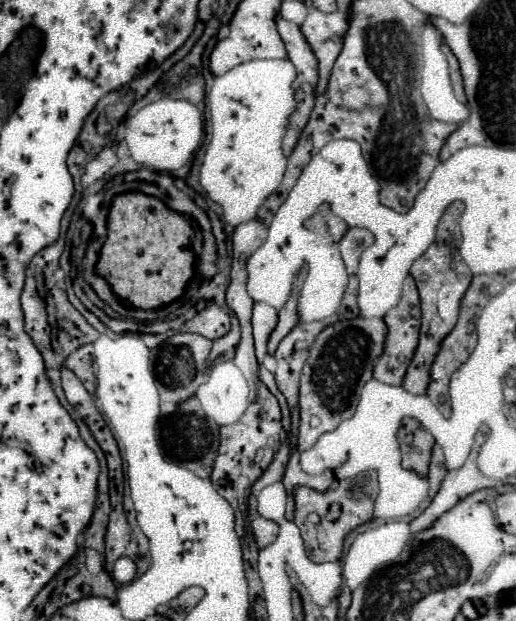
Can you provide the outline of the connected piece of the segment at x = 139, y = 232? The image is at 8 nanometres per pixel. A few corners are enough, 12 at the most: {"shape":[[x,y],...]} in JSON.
{"shape":[[146,193],[112,201],[96,273],[140,309],[184,293],[192,225]]}

